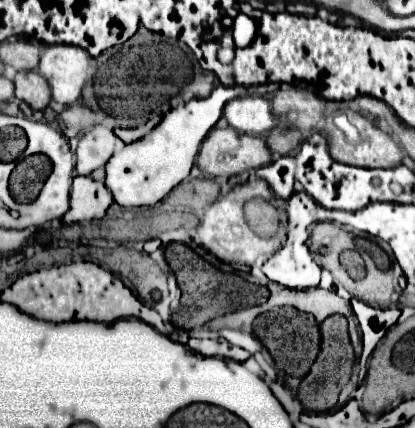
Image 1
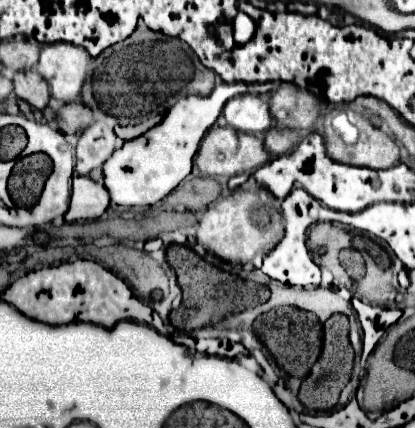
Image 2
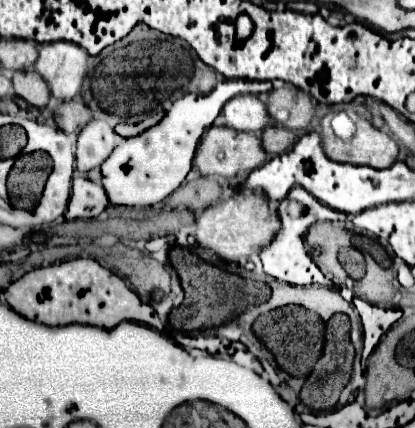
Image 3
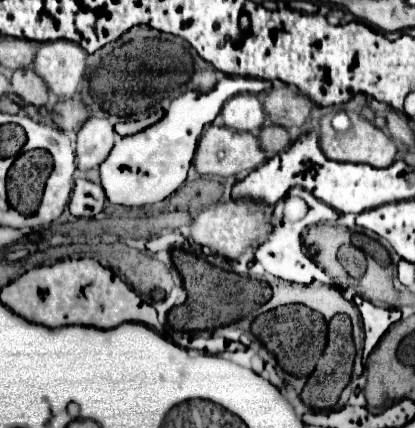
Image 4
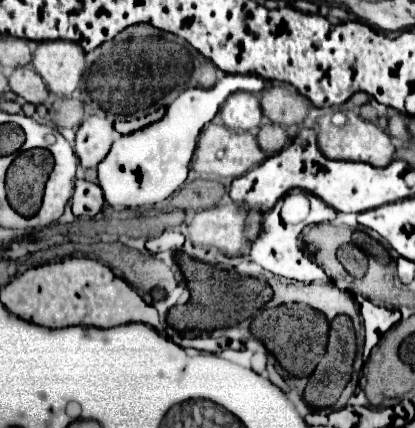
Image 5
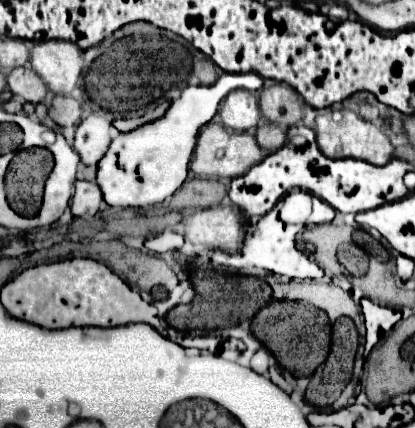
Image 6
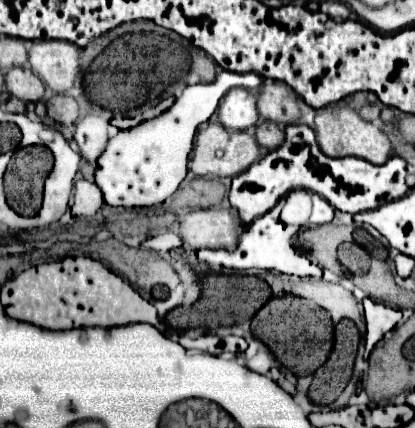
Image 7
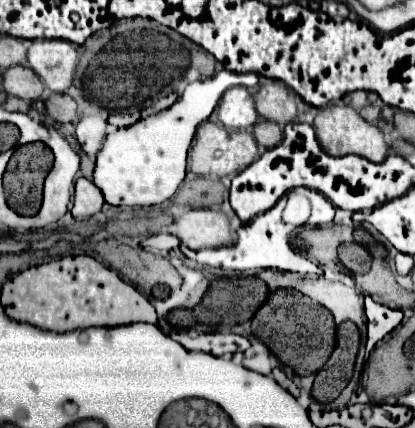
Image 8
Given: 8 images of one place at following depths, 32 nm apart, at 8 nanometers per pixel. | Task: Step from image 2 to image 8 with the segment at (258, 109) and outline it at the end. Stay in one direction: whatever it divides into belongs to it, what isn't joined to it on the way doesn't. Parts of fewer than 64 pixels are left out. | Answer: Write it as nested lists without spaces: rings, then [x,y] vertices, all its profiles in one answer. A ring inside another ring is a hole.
[[[242,86],[228,88],[228,92],[224,92],[224,96],[220,98],[218,118],[224,126],[230,128],[248,128],[256,124],[258,114],[254,110],[254,98],[250,96],[250,92]]]

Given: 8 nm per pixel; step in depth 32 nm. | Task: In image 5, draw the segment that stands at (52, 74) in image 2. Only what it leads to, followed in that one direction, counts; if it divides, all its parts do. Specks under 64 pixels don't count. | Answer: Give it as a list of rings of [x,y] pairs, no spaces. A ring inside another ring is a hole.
[[[68,40],[38,42],[32,54],[32,66],[42,76],[50,92],[58,96],[70,96],[86,70],[84,50],[76,42]]]

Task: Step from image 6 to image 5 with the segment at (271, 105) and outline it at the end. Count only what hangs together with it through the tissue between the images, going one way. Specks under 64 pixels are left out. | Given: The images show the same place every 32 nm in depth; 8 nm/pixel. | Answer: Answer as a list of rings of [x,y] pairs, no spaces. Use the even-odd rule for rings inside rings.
[[[266,82],[262,90],[262,112],[264,116],[282,126],[296,126],[306,118],[306,112],[310,108],[310,102],[296,92],[290,84],[274,84]]]

